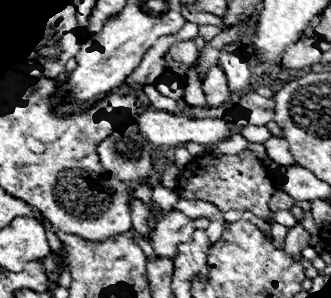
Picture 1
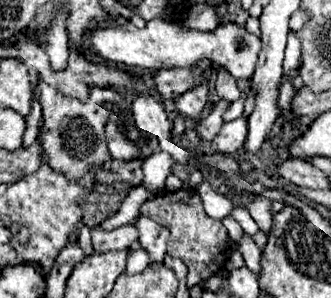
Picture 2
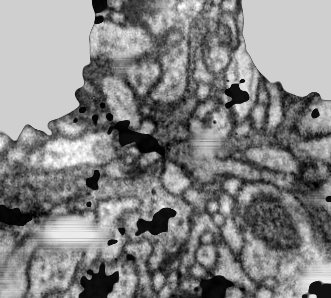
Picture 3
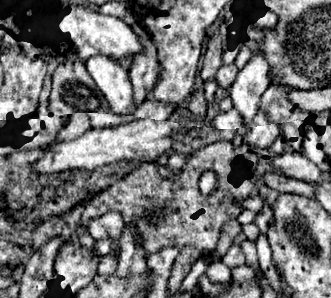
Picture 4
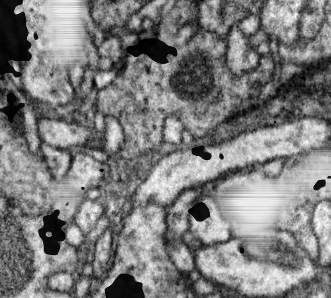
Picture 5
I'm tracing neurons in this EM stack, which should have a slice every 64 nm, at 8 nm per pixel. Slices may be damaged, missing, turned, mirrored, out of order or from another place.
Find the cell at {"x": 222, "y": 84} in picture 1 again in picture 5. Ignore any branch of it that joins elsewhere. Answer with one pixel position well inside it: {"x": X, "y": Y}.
{"x": 84, "y": 172}

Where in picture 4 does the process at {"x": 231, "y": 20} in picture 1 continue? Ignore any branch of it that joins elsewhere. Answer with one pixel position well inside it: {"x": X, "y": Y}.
{"x": 322, "y": 99}

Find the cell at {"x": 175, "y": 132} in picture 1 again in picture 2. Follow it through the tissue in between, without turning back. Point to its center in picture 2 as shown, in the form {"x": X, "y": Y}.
{"x": 152, "y": 121}

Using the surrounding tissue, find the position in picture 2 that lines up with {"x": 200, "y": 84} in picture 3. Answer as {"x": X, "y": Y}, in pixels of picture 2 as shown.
{"x": 221, "y": 94}

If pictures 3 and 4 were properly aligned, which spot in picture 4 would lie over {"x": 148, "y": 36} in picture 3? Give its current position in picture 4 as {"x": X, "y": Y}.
{"x": 159, "y": 38}

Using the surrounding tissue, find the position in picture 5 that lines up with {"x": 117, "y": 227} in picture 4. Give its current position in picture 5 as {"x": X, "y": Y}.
{"x": 231, "y": 70}

